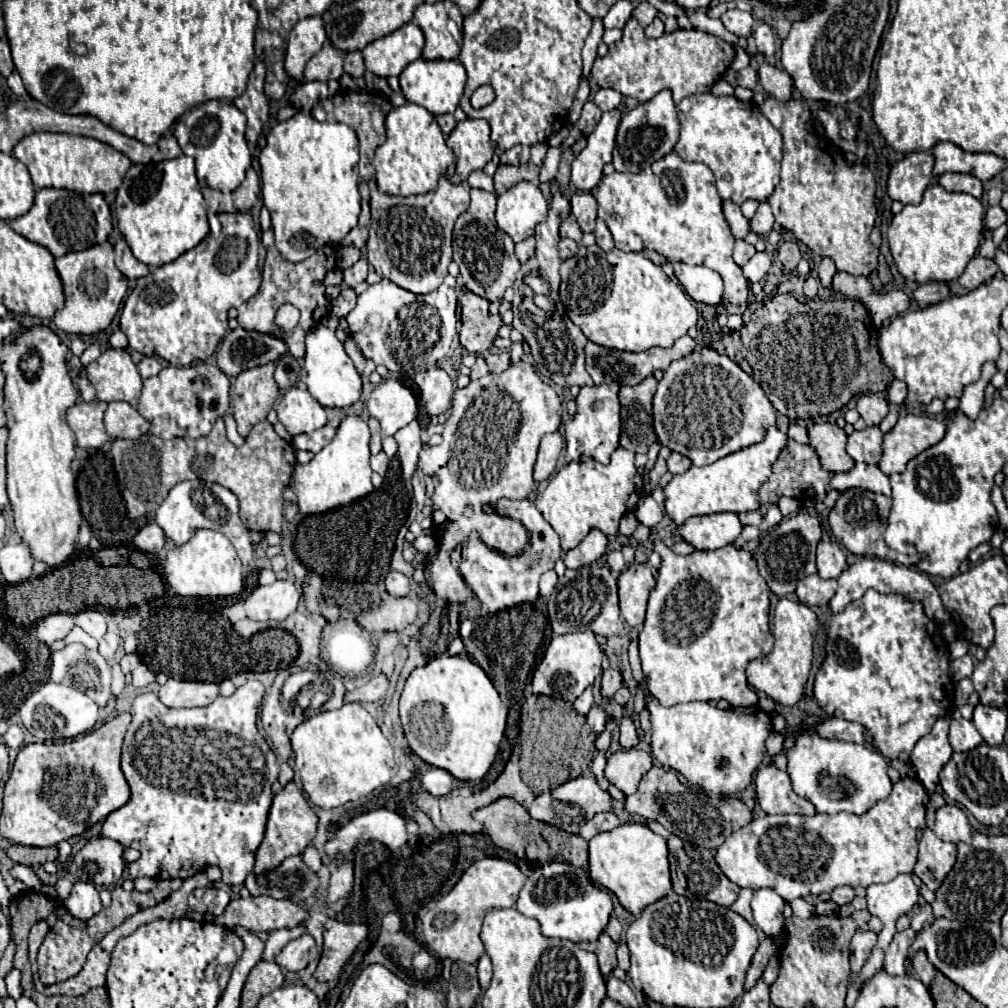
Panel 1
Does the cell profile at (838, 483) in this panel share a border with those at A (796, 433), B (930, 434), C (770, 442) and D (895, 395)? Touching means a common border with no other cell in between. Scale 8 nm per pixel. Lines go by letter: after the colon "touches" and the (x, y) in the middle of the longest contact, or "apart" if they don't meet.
A: apart
B: touches (882, 471)
C: apart
D: apart

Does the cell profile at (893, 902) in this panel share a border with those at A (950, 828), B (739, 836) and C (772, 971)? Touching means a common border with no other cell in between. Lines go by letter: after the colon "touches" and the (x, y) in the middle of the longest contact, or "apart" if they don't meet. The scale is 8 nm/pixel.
A: apart
B: touches (888, 880)
C: apart

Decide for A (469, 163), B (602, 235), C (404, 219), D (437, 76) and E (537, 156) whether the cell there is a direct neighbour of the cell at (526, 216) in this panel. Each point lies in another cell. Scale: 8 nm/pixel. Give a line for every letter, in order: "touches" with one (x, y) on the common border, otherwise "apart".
A: apart
B: apart
C: apart
D: apart
E: apart

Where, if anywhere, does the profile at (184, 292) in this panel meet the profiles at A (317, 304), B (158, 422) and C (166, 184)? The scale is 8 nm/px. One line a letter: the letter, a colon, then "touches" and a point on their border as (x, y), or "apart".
A: touches (260, 284)
B: touches (187, 365)
C: touches (181, 253)

